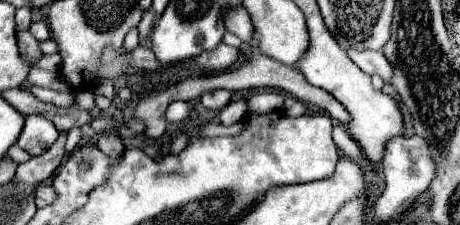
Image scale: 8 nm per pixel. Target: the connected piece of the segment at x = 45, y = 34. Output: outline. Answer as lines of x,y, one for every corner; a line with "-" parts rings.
45,21
33,23
29,31
31,31
31,35
33,35
37,41
47,41
47,39
49,39
49,27
47,27

